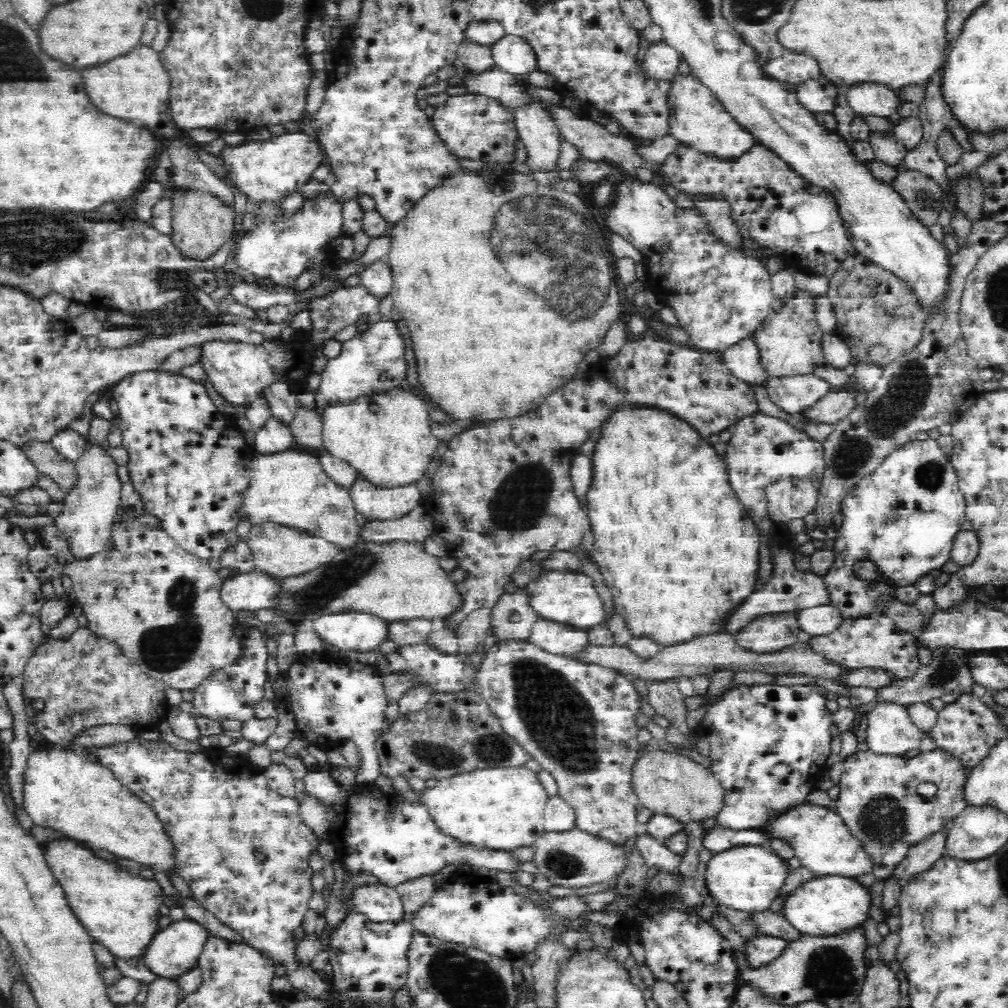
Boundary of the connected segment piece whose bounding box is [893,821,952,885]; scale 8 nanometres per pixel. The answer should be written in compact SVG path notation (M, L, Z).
M952 821L909 848L906 858L897 864L893 872L895 876L899 876L903 885L908 880L908 876L922 872L944 854L950 824Z

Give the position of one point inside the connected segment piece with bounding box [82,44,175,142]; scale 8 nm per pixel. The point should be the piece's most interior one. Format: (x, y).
(136, 86)

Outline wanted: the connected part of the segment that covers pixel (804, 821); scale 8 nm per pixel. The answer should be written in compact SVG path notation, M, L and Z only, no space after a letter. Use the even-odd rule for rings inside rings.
M806 802L781 814L762 831L769 832L773 838L783 838L791 844L801 866L807 868L813 877L840 875L857 879L858 876L874 872L872 855L865 849L863 842L850 832L842 817L830 807Z

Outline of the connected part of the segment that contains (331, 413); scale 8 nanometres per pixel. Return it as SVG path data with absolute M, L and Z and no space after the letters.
M400 386L390 388L390 390L386 390L386 392L358 396L358 398L348 400L348 402L338 402L337 400L336 402L328 401L320 413L323 422L322 440L324 442L324 447L330 454L332 454L332 456L345 460L348 464L350 464L350 466L353 466L360 475L363 475L372 484L382 486L384 488L394 488L394 486L398 486L400 484L408 484L408 482L420 480L420 478L424 476L424 472L426 472L428 464L430 464L432 454L434 454L439 445L439 440L430 433L430 424L432 419L435 417L435 413L431 411L429 407L430 405L422 401L422 398L418 397L418 395L410 393L410 391L404 391L400 388Z

